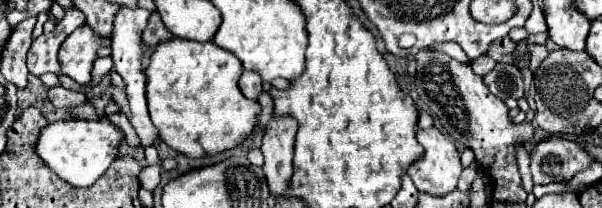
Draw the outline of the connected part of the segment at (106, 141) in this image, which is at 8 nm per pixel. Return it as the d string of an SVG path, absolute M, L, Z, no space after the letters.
M63 120L49 124L43 128L37 140L37 154L45 160L45 164L55 170L63 180L73 186L91 186L99 176L107 172L111 162L119 154L119 144L123 140L123 132L115 128L109 120Z

